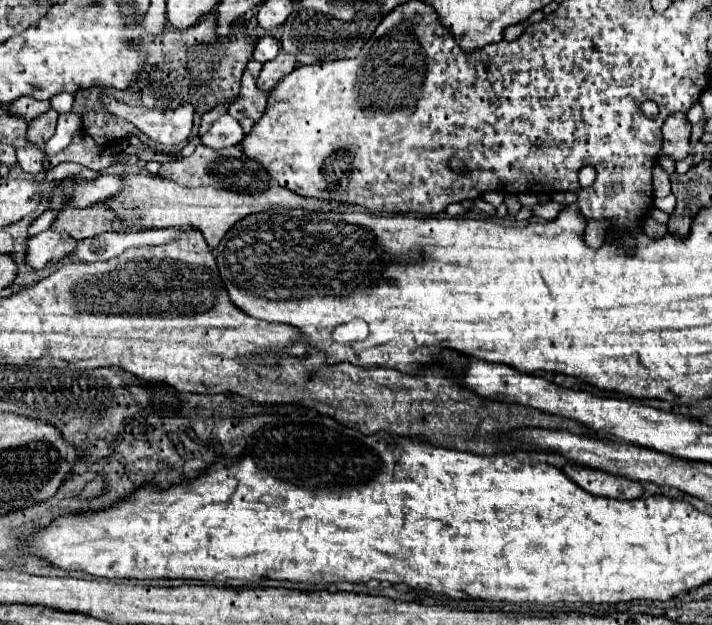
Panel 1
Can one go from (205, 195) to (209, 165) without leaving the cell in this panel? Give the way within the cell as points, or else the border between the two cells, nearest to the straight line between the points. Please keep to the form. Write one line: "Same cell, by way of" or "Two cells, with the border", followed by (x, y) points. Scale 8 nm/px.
Two cells, with the border (158, 175), (160, 178), (171, 180), (184, 188), (197, 188), (198, 186), (208, 185), (237, 193), (263, 192), (273, 182)

